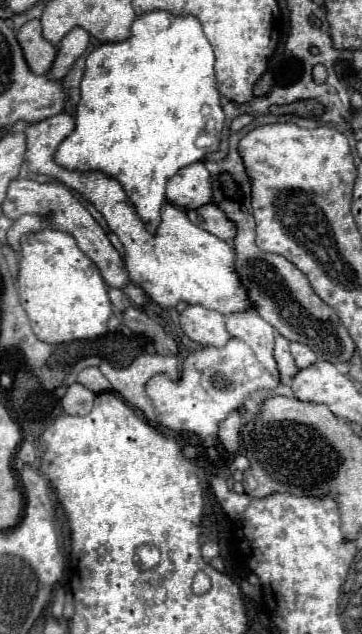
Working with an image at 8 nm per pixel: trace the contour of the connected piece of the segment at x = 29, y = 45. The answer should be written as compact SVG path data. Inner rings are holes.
M32 19L22 25L18 31L18 43L24 51L24 57L28 59L28 65L38 75L46 75L52 69L52 63L56 59L58 49L42 37L42 23L40 19Z

